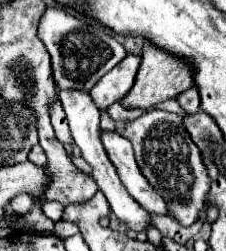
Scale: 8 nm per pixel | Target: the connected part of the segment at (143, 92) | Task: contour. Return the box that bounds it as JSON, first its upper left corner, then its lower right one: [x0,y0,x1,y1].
[120,43,194,111]

